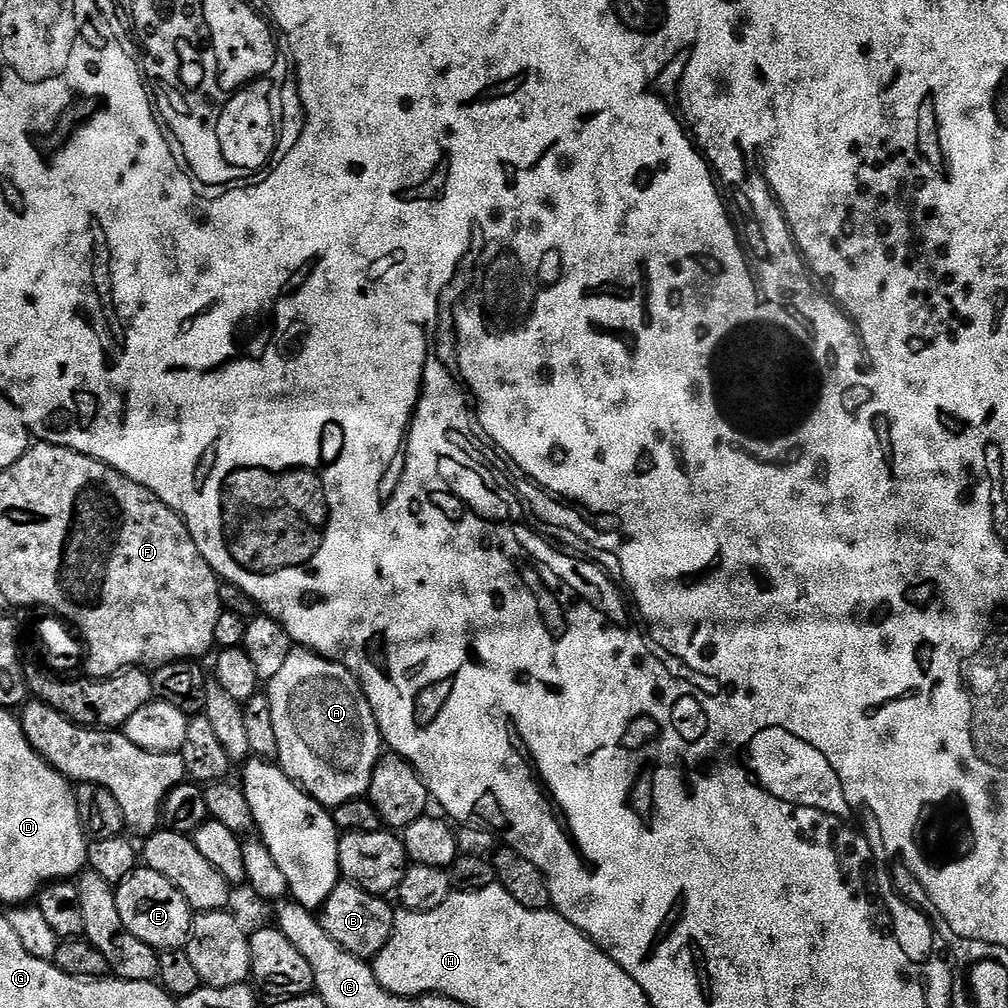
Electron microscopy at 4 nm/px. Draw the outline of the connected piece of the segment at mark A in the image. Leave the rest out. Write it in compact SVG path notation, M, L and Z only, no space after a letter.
M294 650L290 654L290 658L286 658L286 666L282 666L282 671L279 674L274 674L274 678L267 681L266 694L270 698L270 714L274 714L274 734L278 738L278 764L279 767L284 769L284 773L295 784L299 784L304 791L309 792L319 804L323 804L329 810L338 807L338 805L347 800L361 799L368 791L372 771L376 761L382 755L382 737L380 735L380 727L376 725L374 710L364 693L364 687L356 681L356 677L353 676L352 672L346 670L346 666L336 664L333 660L327 660L324 656L317 656L314 652Z

